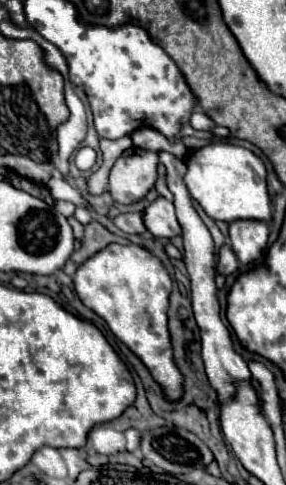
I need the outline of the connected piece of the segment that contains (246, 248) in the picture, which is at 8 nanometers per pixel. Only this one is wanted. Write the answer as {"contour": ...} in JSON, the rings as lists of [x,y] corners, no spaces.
{"contour":[[[237,219],[229,223],[231,249],[243,263],[255,261],[267,245],[269,223],[255,219]]]}

